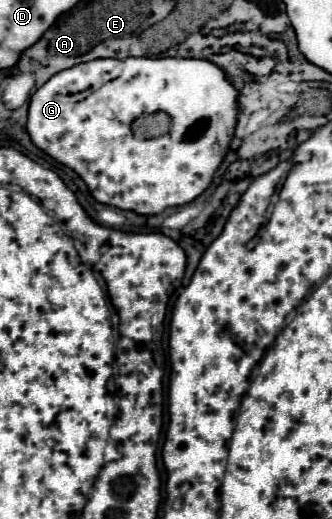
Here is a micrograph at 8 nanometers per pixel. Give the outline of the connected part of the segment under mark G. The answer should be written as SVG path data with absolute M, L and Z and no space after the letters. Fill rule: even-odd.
M125 58L125 60L91 60L85 64L77 64L73 68L61 70L53 74L33 96L29 102L29 118L27 118L27 132L37 148L41 148L45 154L55 158L57 162L69 166L75 170L85 184L89 186L93 198L101 204L117 206L121 210L133 210L137 214L161 214L165 208L181 206L191 200L195 200L213 180L215 170L219 168L223 156L229 150L233 128L237 122L237 90L231 86L231 82L225 78L223 70L217 68L213 62L207 60L195 60L195 58ZM151 112L167 112L171 116L171 132L165 136L159 136L155 140L135 140L131 132L131 124L141 114Z

